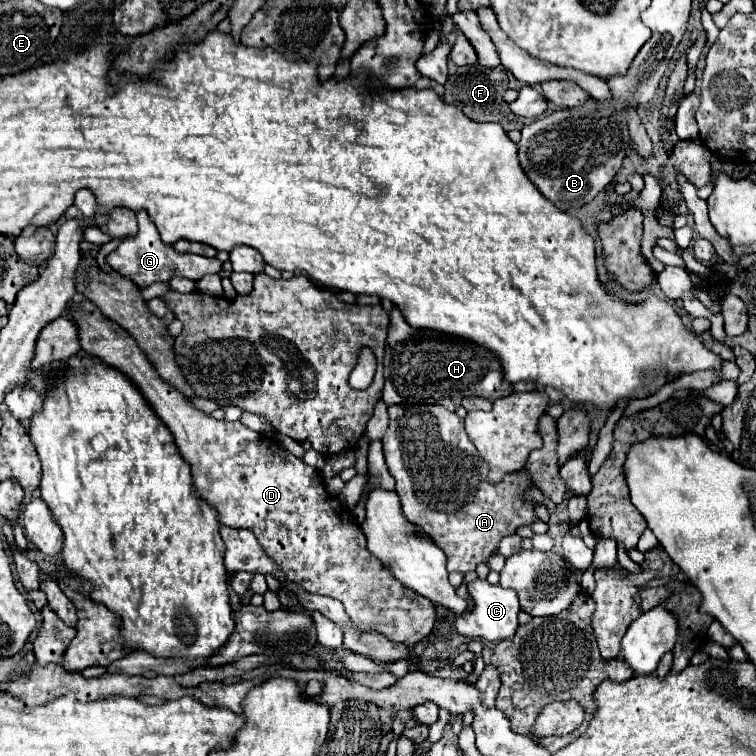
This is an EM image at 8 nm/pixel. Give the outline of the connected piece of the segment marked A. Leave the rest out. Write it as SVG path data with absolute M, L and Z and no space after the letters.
M398 404L388 408L390 426L382 438L384 456L390 474L396 480L396 492L402 500L402 512L412 522L418 524L448 556L448 572L470 572L478 564L488 562L488 558L498 550L498 542L504 536L514 534L520 526L530 526L538 520L534 508L536 502L526 500L526 492L536 486L528 480L528 472L514 472L506 475L498 484L488 482L488 464L478 456L476 446L470 442L464 420L454 412L448 412L438 404Z

